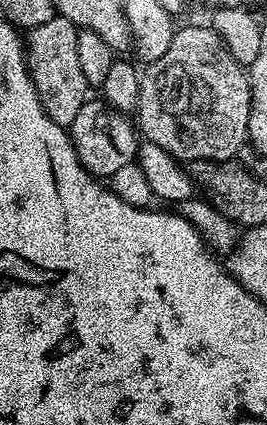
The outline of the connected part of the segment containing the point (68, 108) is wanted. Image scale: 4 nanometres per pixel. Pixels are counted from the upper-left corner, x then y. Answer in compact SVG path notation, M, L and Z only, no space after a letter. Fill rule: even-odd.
M56 16L48 24L40 24L29 31L25 39L26 67L30 70L30 79L40 96L40 104L56 124L69 127L76 120L76 112L88 101L88 87L84 72L80 68L80 59L76 53L76 40L79 27L73 26L67 18Z

